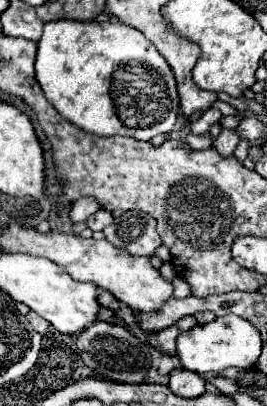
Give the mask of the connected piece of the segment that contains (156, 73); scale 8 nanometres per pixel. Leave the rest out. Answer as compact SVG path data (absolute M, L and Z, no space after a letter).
M51 21L45 23L43 35L39 39L37 49L37 81L45 91L49 103L57 107L57 111L67 117L67 121L79 125L81 129L95 133L99 137L111 135L127 135L141 141L149 141L155 135L169 133L179 115L179 97L175 89L175 79L159 55L155 45L135 27L123 25L119 21Z

